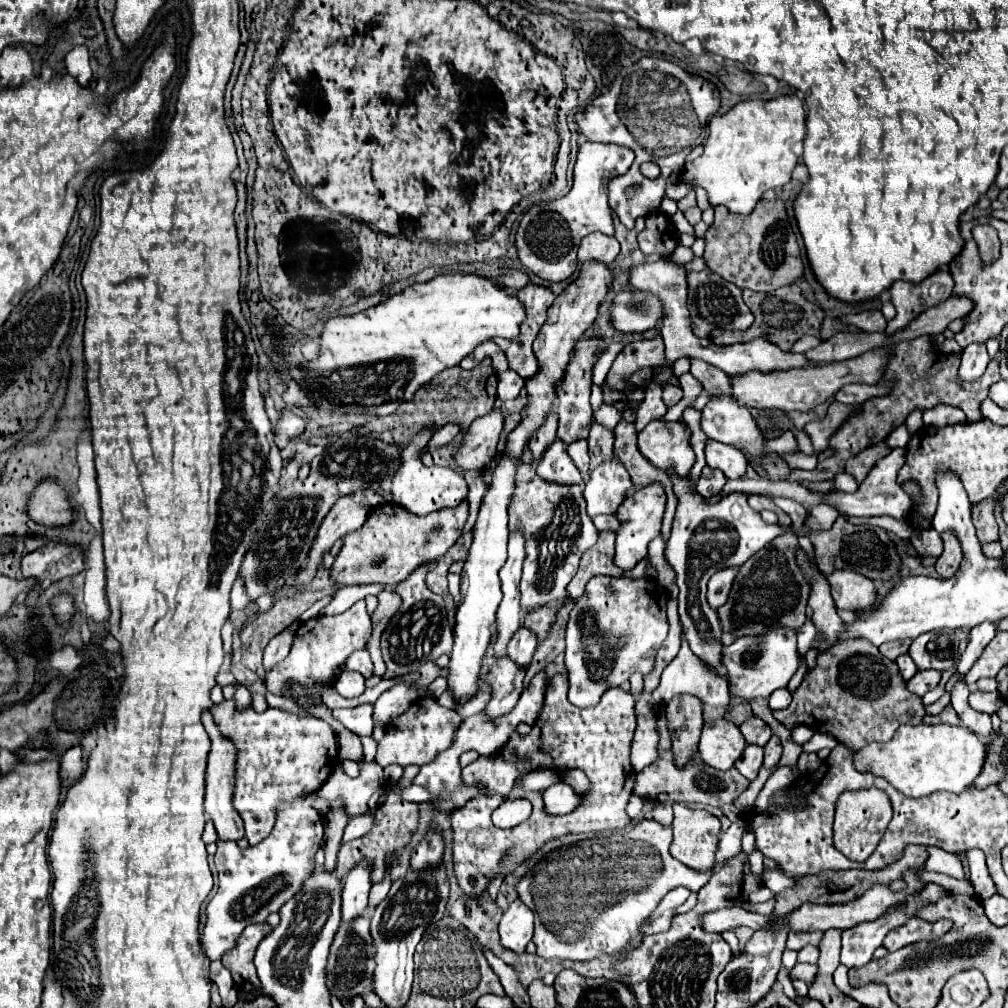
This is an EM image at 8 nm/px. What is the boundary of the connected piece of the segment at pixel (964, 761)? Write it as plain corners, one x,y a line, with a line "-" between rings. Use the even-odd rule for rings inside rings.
919,724
899,726
889,742
871,742
855,756
855,768
861,772
873,772
887,778
899,792
909,798
929,796
933,792
963,792
971,786
983,770
989,744
963,726
951,724

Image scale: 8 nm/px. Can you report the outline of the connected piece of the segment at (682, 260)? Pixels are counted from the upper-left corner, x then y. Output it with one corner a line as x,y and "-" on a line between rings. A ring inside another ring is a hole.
677,246
677,248
675,248
675,252
673,252
673,254
669,254
667,258
669,258
669,260
673,260
673,262
677,262
677,264
687,264
687,262
691,262
691,260
695,258
695,254
693,254
693,250
691,250
691,248

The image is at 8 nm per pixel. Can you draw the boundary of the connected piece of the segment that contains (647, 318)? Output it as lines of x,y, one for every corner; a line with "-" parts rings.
639,290
621,292
611,306
611,320
621,332
645,332
663,316
661,302

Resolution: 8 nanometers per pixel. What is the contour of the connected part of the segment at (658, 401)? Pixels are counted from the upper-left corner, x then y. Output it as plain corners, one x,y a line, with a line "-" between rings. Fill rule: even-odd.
651,380
645,389
645,399
637,410
637,417
634,422
637,433
654,418
664,416
668,407
662,400
662,387
655,381

